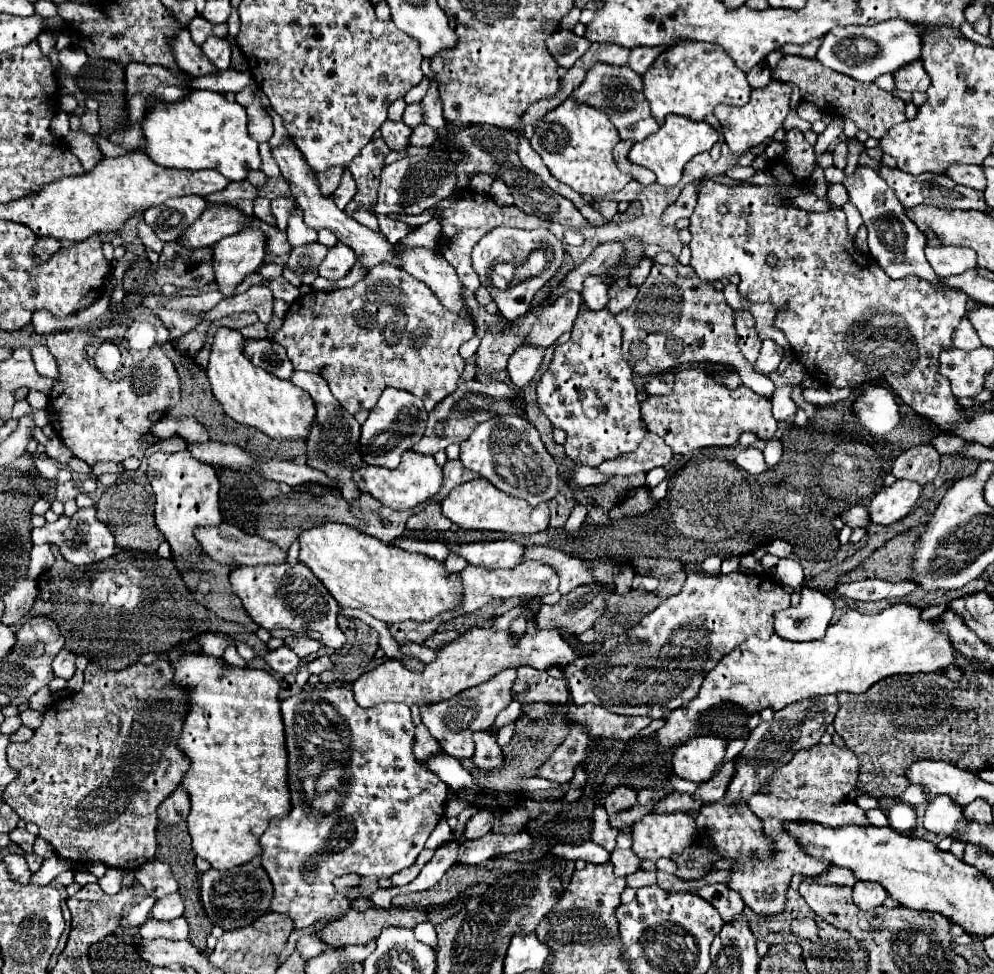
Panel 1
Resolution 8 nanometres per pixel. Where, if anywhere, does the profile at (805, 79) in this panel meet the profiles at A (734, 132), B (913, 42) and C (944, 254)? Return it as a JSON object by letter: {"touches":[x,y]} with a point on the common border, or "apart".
{"A":{"touches":[780,80]},"B":{"touches":[840,72]},"C":"apart"}

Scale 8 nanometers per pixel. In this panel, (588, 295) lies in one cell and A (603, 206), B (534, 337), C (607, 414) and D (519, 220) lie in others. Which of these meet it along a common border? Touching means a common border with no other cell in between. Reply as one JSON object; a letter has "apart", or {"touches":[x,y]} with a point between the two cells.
{"A":"apart","B":{"touches":[581,299]},"C":{"touches":[593,309]},"D":"apart"}

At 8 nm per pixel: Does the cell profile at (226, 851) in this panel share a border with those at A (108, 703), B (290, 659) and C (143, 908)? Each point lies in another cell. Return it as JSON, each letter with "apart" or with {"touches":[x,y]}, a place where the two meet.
{"A":{"touches":[184,721]},"B":{"touches":[271,670]},"C":"apart"}

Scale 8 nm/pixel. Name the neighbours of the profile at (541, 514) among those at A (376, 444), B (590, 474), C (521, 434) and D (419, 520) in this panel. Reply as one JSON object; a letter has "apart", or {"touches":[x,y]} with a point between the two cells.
{"A":"apart","B":"apart","C":{"touches":[512,495]},"D":{"touches":[444,514]}}

